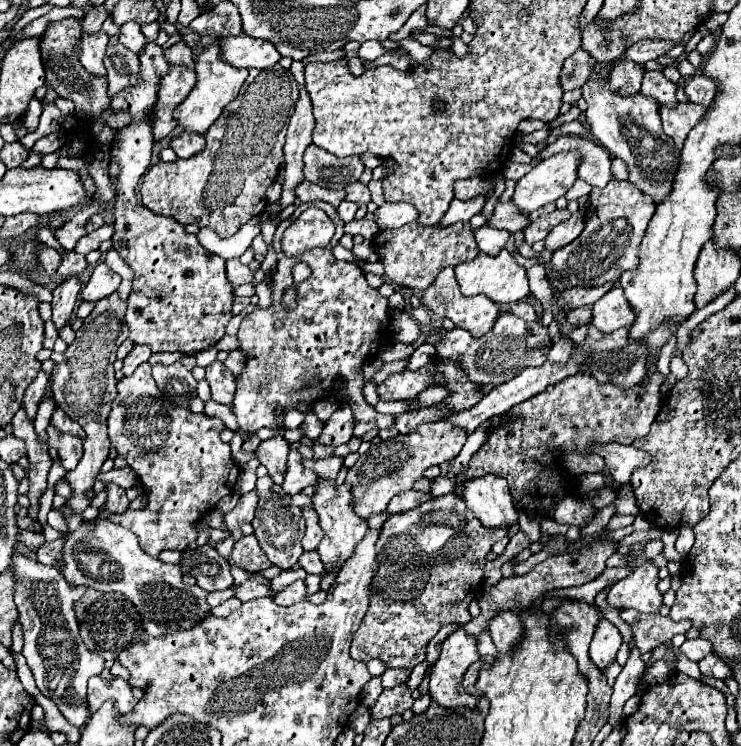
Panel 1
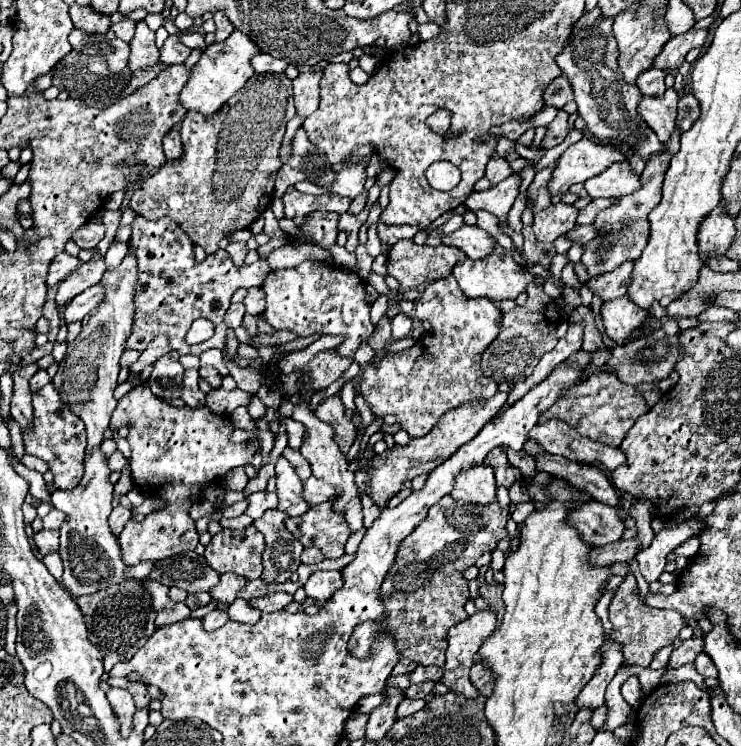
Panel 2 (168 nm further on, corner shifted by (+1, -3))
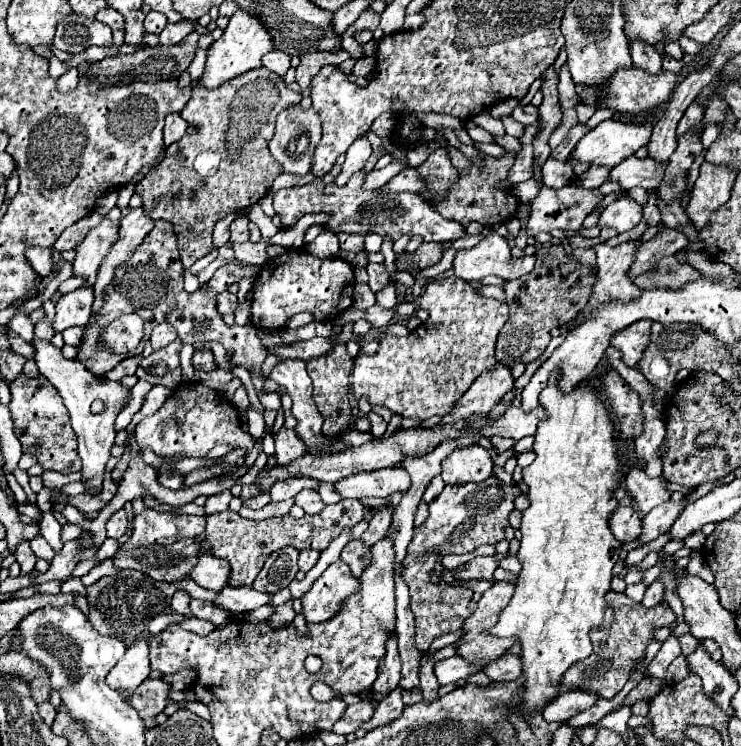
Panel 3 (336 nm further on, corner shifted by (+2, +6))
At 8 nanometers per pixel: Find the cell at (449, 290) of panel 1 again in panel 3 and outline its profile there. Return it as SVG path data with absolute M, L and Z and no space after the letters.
M455 276L429 282L417 302L419 308L425 308L429 312L425 328L415 328L407 338L381 336L377 354L359 354L355 358L351 374L351 390L357 400L365 396L371 406L381 404L387 406L393 414L413 420L425 420L431 416L447 414L479 374L495 368L495 340L499 330L507 322L507 304L479 296L477 288Z

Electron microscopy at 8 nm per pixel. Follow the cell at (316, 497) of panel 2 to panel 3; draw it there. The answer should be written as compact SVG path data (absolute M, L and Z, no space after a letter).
M381 468L377 472L355 474L347 476L347 480L337 480L333 488L341 494L341 498L385 498L387 494L407 490L409 484L411 482L405 468Z

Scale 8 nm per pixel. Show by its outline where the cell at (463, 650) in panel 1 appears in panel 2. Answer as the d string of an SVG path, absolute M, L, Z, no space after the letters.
M486 607L484 611L476 611L466 621L454 625L448 633L448 651L446 651L446 665L444 665L444 685L448 685L454 693L464 693L464 697L476 697L478 689L470 681L470 667L474 665L474 655L482 647L484 639L494 633L496 629L496 611Z

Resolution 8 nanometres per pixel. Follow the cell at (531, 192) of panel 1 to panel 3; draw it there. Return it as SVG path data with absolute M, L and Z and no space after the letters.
M605 120L589 130L571 152L571 158L589 166L615 166L635 154L651 138L651 124L625 124Z

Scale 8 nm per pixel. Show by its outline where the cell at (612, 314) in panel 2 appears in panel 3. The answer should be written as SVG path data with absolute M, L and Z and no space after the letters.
M639 320L639 324L631 324L631 328L623 328L623 332L611 336L611 346L619 348L623 354L623 362L635 368L645 346L649 344L649 334L651 320Z

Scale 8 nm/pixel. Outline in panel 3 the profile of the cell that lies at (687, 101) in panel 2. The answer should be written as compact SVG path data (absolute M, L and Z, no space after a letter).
M693 102L693 104L689 104L689 108L687 108L687 112L683 114L683 118L679 120L679 128L677 128L677 132L683 134L683 132L687 132L689 128L699 126L701 120L703 120L703 108L701 108L699 104Z

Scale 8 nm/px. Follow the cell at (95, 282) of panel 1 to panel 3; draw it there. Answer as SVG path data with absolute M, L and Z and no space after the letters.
M85 284L81 290L63 294L55 304L57 314L53 328L55 332L63 332L69 326L85 326L91 316L93 304L93 284Z

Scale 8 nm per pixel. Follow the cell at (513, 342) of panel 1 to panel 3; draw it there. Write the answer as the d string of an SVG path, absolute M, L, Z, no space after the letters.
M553 244L551 248L537 250L537 264L535 270L507 282L505 294L509 304L509 320L499 332L495 358L499 364L507 364L507 368L513 368L515 364L529 364L535 358L539 358L549 340L551 340L551 328L559 328L571 318L577 318L577 312L585 306L591 286L595 282L595 276L591 276L591 268L579 266L575 258L567 258L563 246Z

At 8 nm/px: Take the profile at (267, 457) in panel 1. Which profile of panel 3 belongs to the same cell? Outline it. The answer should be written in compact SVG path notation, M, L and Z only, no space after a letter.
M305 488L303 492L299 492L295 496L295 504L301 506L307 514L319 514L323 510L323 506L325 506L321 496L317 494L317 490L309 490L309 488Z

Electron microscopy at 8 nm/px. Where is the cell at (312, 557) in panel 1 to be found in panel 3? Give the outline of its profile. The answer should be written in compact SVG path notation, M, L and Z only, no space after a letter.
M333 562L303 594L303 614L307 622L329 620L341 606L341 602L359 590L359 582L351 576L345 562Z

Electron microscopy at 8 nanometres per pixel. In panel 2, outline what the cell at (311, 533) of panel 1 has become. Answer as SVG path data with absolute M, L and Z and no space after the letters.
M306 547L300 559L302 559L302 563L306 563L306 565L314 565L314 563L322 563L322 561L324 561L324 555L322 555L318 549Z

